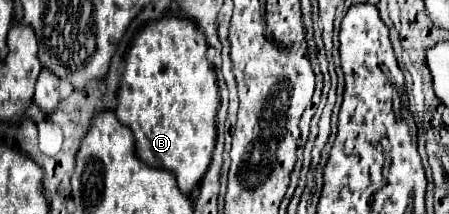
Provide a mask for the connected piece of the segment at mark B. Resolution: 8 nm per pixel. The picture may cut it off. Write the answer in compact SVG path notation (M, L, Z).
M163 17L159 21L151 21L145 29L137 35L133 47L125 59L125 73L117 93L117 119L133 131L137 157L145 161L149 167L165 169L175 175L179 191L189 195L203 179L209 163L211 153L217 139L217 107L219 107L219 87L215 81L215 71L207 63L205 57L207 41L199 27L183 17Z

